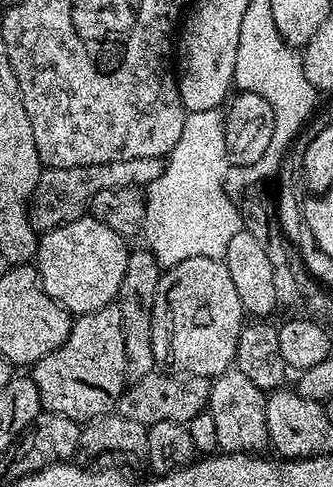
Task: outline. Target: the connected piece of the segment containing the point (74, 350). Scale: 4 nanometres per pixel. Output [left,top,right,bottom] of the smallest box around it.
[32,303,128,422]

